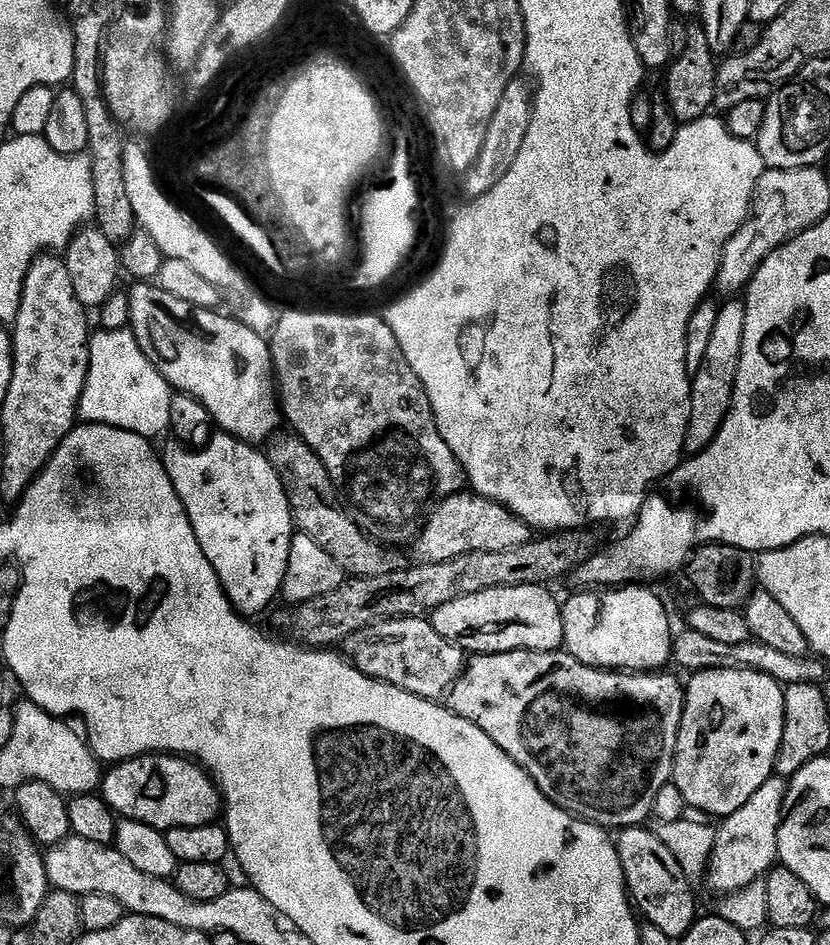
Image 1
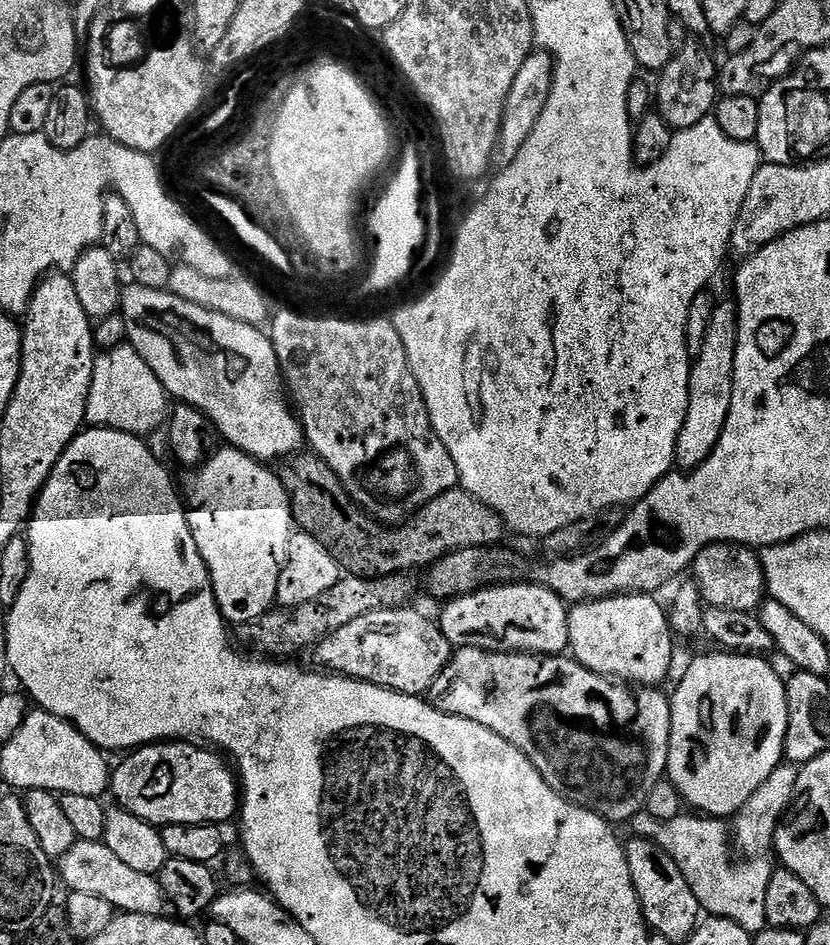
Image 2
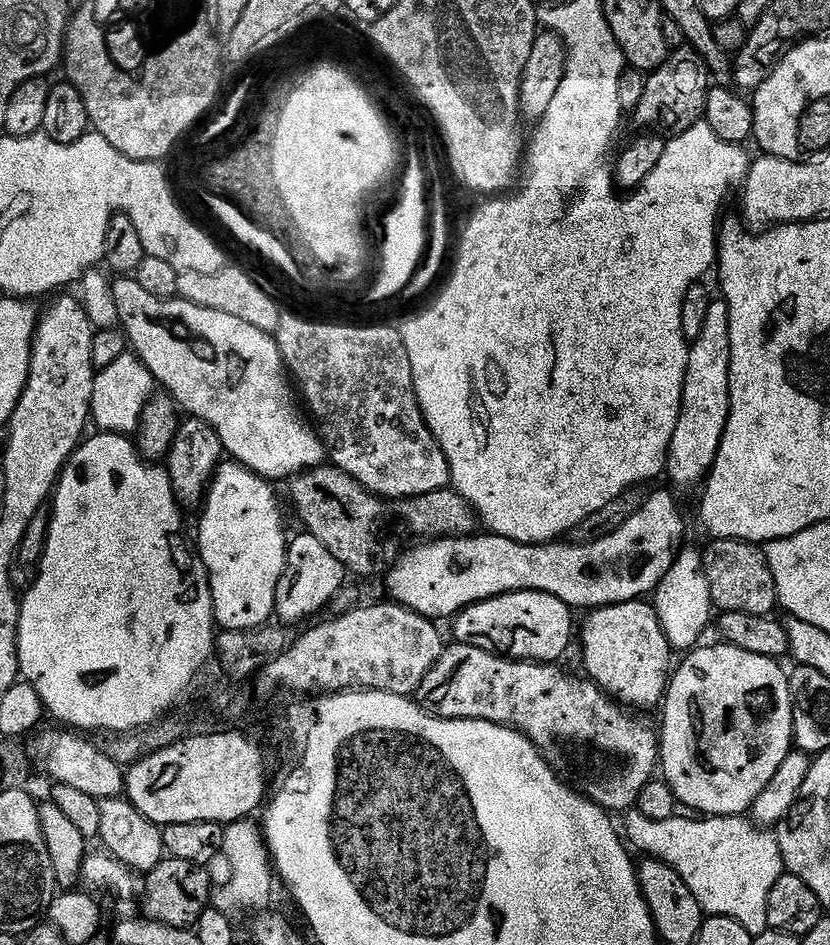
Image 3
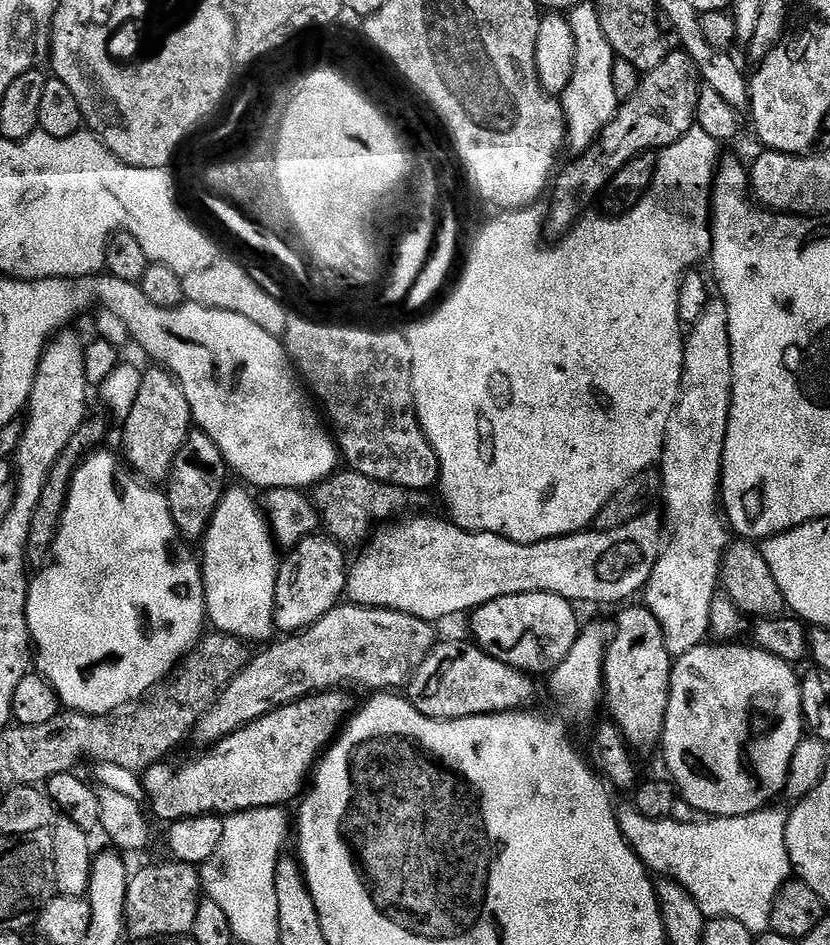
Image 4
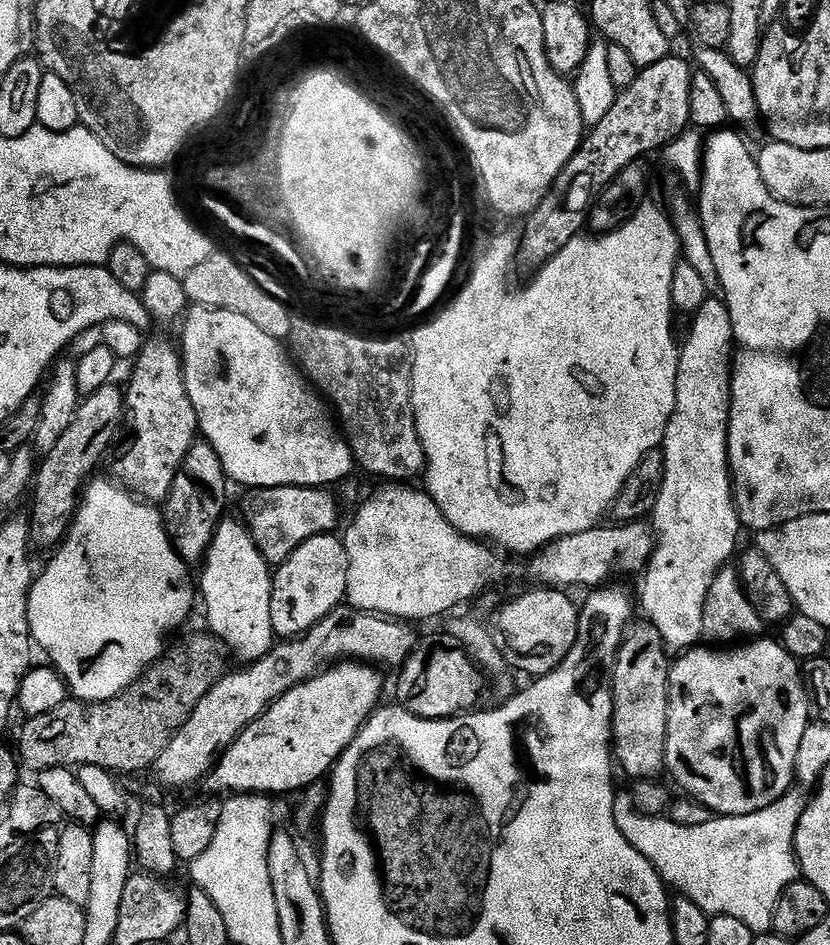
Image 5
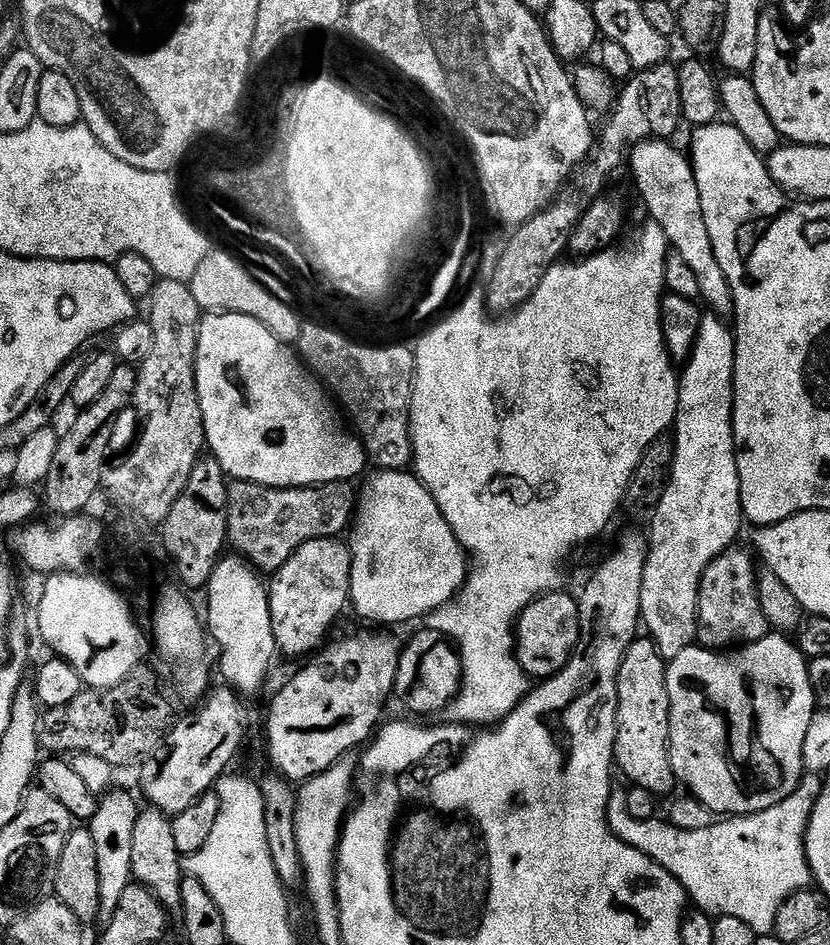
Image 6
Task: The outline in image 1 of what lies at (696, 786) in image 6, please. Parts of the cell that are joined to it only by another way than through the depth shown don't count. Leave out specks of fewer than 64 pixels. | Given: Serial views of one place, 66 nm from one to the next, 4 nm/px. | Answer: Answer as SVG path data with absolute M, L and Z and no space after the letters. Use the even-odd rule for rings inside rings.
M745 668L706 670L705 672L695 673L689 680L692 681L687 681L684 689L684 713L682 714L681 726L678 730L676 761L672 767L672 780L676 784L678 790L682 792L682 798L685 799L689 809L694 810L694 808L697 808L700 812L709 812L712 816L725 818L734 814L736 810L741 809L742 806L757 793L758 788L774 774L776 755L780 749L782 730L784 729L784 688L774 678L770 678L761 672L746 670Z

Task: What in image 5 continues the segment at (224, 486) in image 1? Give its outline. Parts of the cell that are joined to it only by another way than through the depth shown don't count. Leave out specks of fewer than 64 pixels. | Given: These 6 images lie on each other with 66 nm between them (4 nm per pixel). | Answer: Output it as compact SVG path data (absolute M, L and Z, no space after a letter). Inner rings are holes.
M225 518L216 525L216 533L212 535L212 545L208 547L208 554L202 561L202 569L204 573L201 574L200 580L198 576L198 592L202 597L202 608L208 611L208 624L210 627L211 635L218 637L218 639L224 643L225 649L229 653L232 652L238 659L244 660L240 662L251 662L254 660L260 660L263 656L268 655L268 651L274 646L274 633L272 631L272 619L270 618L270 602L272 601L272 577L274 575L273 569L270 567L267 560L264 559L264 555L258 550L258 546L254 542L252 533L248 531L247 527L239 519L231 520L231 518Z

